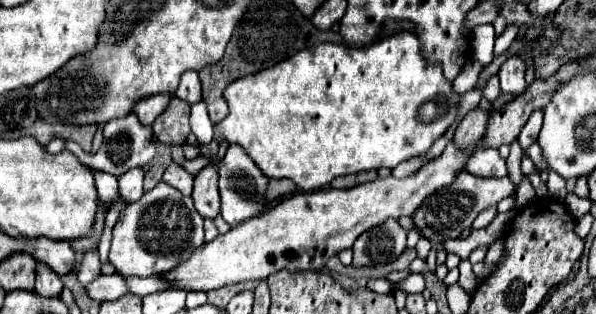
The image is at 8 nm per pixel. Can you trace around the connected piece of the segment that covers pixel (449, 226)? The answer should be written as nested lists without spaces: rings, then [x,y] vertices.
[[[463,171],[455,183],[439,189],[431,197],[427,197],[423,201],[423,205],[417,209],[417,213],[413,215],[413,221],[421,229],[423,237],[427,237],[433,243],[439,243],[443,239],[457,239],[467,227],[471,227],[473,219],[483,209],[497,205],[501,199],[509,197],[511,193],[513,193],[513,183],[509,177],[483,179],[483,177],[475,177],[475,175],[469,175],[467,171]]]

